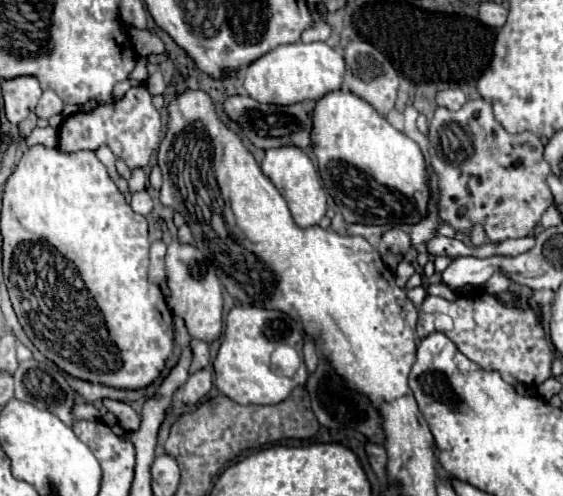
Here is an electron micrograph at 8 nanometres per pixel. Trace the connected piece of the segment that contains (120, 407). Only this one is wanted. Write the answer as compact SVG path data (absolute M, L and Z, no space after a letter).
M109 399L103 401L103 405L107 407L107 411L111 411L111 413L117 417L119 425L121 425L127 433L133 433L133 431L139 429L139 425L141 425L141 417L139 417L129 405L119 403L119 401L109 401Z

